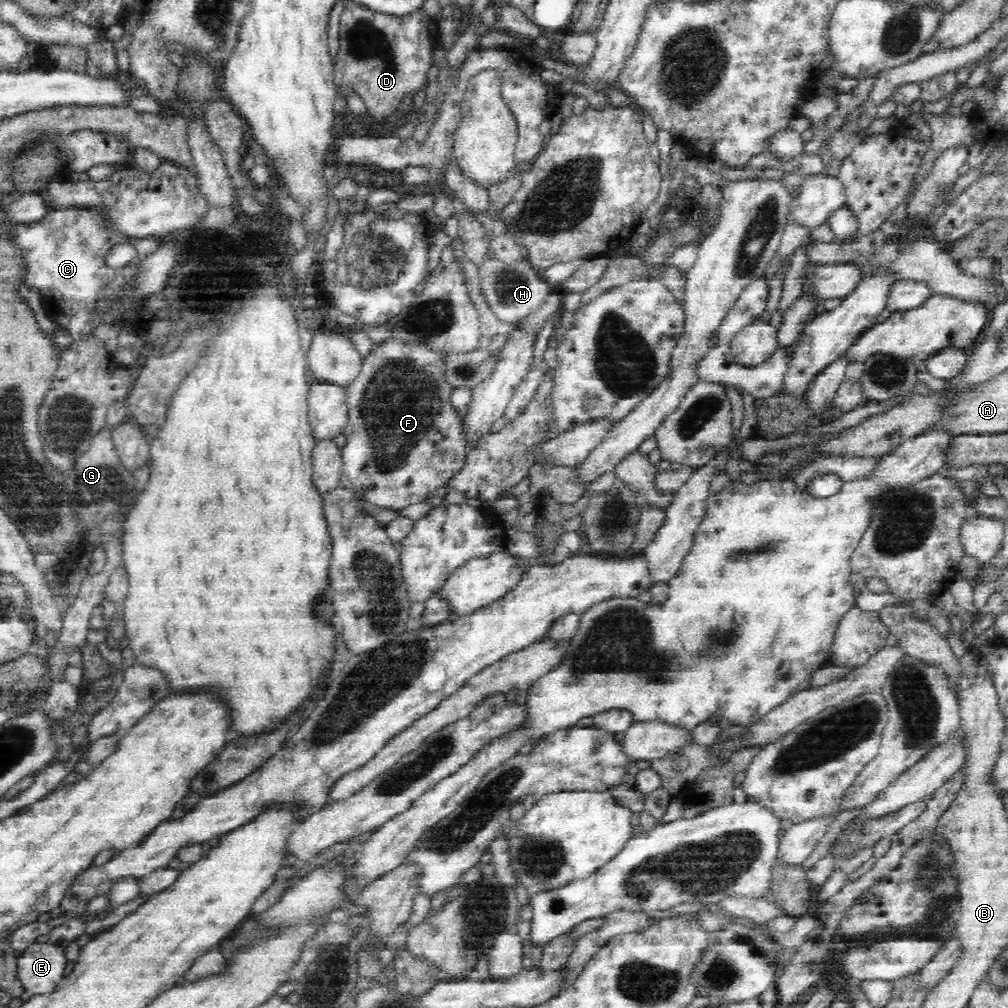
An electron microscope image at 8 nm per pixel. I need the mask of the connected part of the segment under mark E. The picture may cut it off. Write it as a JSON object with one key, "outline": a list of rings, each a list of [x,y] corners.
{"outline":[[[31,942],[19,951],[16,975],[25,991],[45,994],[55,990],[69,969],[64,948],[50,942]]]}

